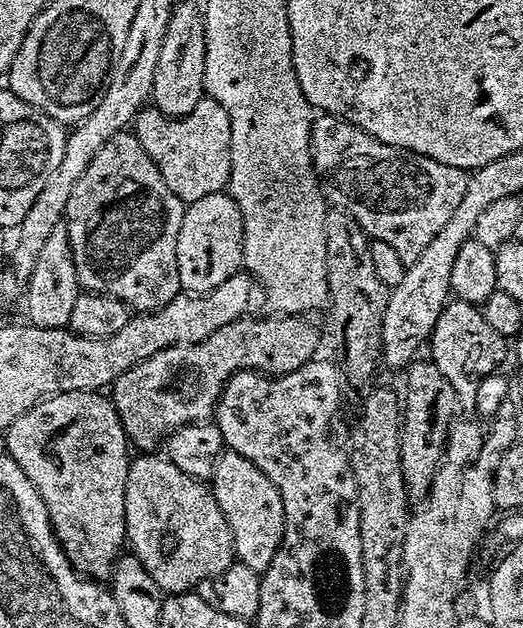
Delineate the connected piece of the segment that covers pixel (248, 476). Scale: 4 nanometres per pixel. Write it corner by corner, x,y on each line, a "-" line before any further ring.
223,452
212,478
212,492
230,528
235,558
260,575
272,563
284,535
284,503
280,491
251,461

